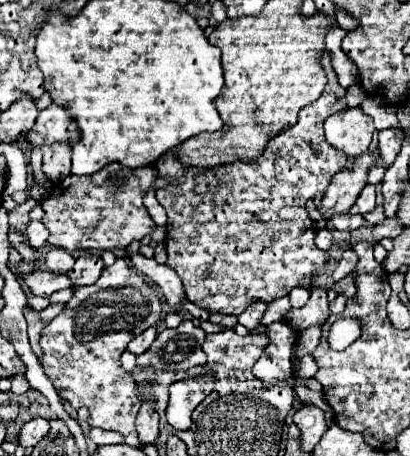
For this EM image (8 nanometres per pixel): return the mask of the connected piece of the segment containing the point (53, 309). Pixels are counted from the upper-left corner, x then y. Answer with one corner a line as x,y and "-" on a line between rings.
51,304
51,306
47,306
47,308
43,308
41,312
39,312
39,318
41,318
41,322
47,326
61,310
63,310
63,306
65,304

